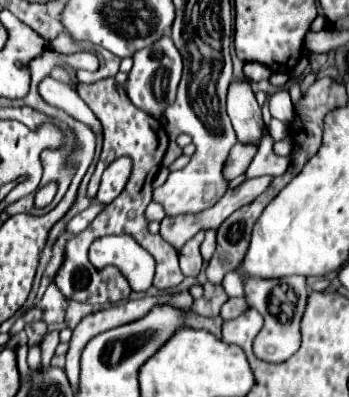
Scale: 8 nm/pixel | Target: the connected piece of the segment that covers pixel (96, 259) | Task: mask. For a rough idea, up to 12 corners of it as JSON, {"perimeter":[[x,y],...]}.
{"perimeter":[[106,236],[89,260],[122,270],[132,290],[148,290],[154,258],[134,236]]}

